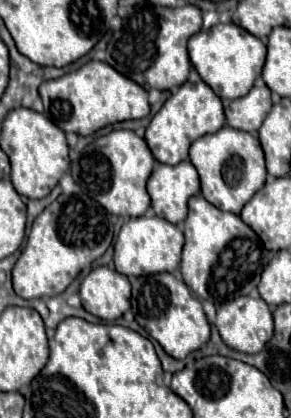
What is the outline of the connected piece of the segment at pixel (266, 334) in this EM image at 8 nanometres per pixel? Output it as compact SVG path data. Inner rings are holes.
M242 296L218 308L216 328L226 346L256 354L272 338L274 322L272 312L262 298Z

